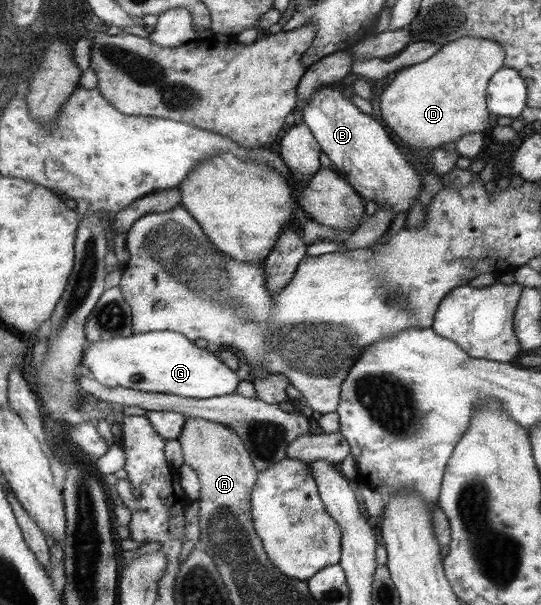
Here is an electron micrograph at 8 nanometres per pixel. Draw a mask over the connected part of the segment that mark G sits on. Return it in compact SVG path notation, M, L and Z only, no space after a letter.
M173 331L133 333L127 336L114 336L111 340L103 340L103 342L93 342L89 348L85 348L80 364L89 369L93 379L99 384L109 388L120 386L143 392L176 394L183 398L204 399L233 394L241 382L235 372L221 362L217 353L209 353L206 349L198 348L193 341L187 340L186 336Z

